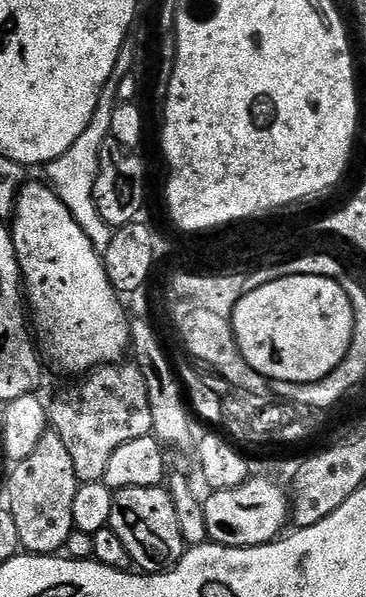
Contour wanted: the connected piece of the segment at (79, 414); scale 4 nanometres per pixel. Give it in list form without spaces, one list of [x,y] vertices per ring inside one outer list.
[[[115,363],[100,365],[97,369],[85,374],[79,385],[58,393],[48,405],[50,424],[53,432],[58,433],[72,455],[73,466],[79,482],[101,481],[112,455],[124,443],[132,443],[132,439],[140,439],[153,434],[152,403],[148,399],[148,383],[144,379],[142,369],[136,363]]]

